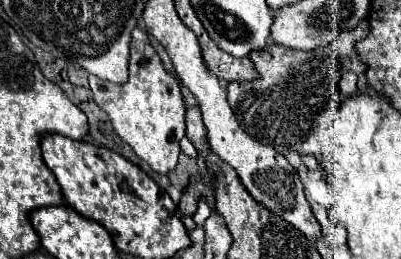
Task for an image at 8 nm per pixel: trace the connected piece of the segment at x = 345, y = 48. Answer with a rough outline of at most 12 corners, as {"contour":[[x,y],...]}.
{"contour":[[368,19],[332,45],[268,43],[256,81],[228,83],[240,127],[278,153],[318,155],[314,119],[362,73]]}

